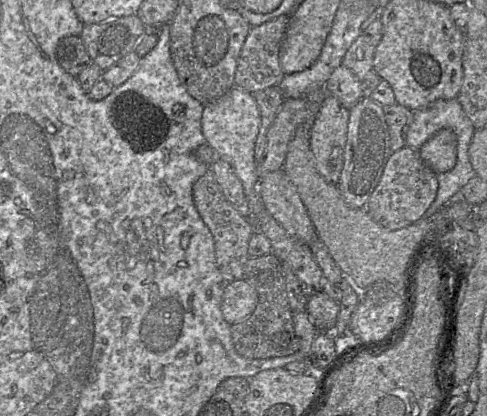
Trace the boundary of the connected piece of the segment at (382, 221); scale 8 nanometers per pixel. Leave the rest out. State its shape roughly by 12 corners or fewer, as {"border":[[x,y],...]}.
{"border":[[406,145],[388,159],[365,209],[388,230],[423,217],[436,173]]}

